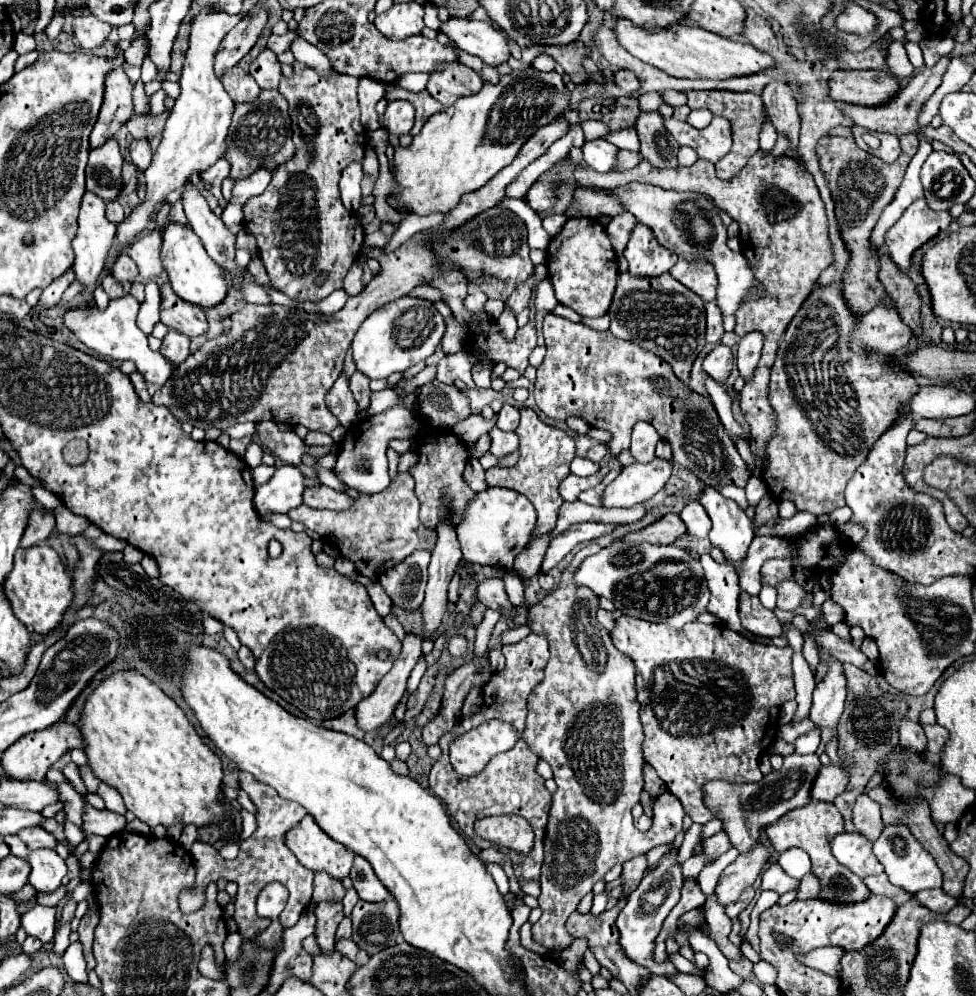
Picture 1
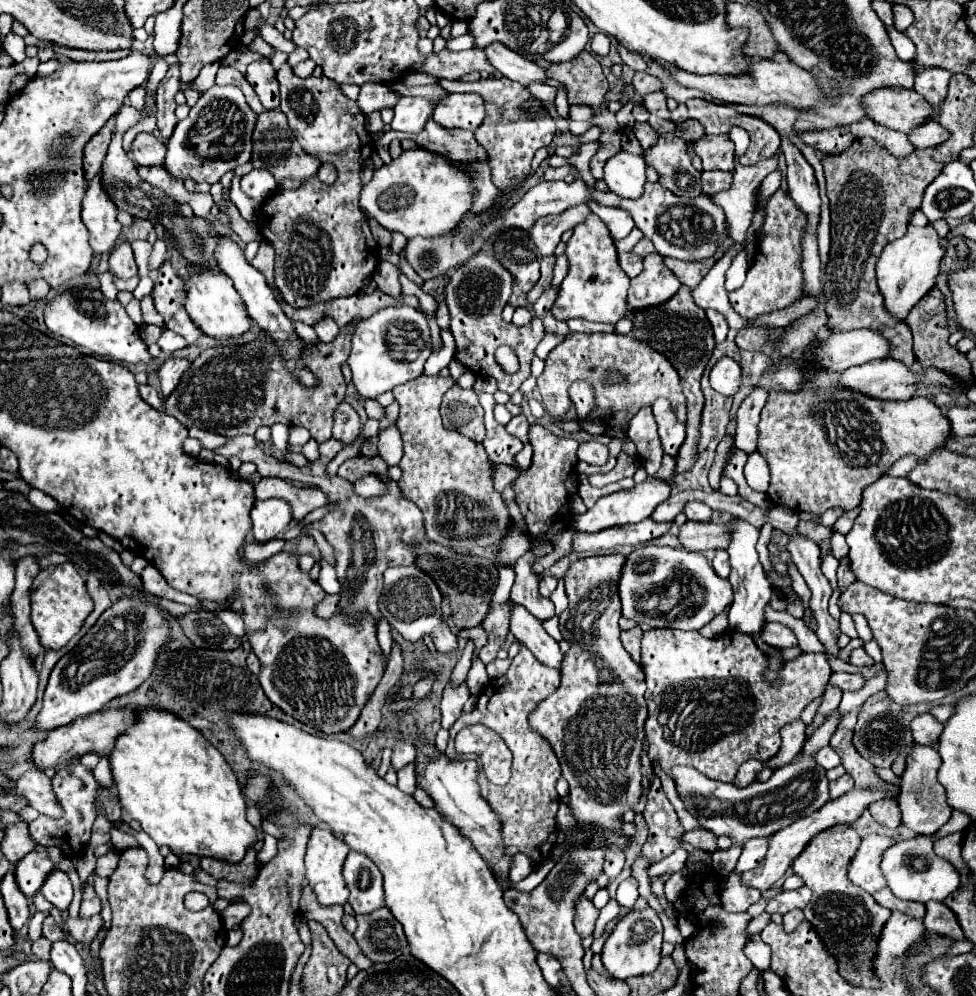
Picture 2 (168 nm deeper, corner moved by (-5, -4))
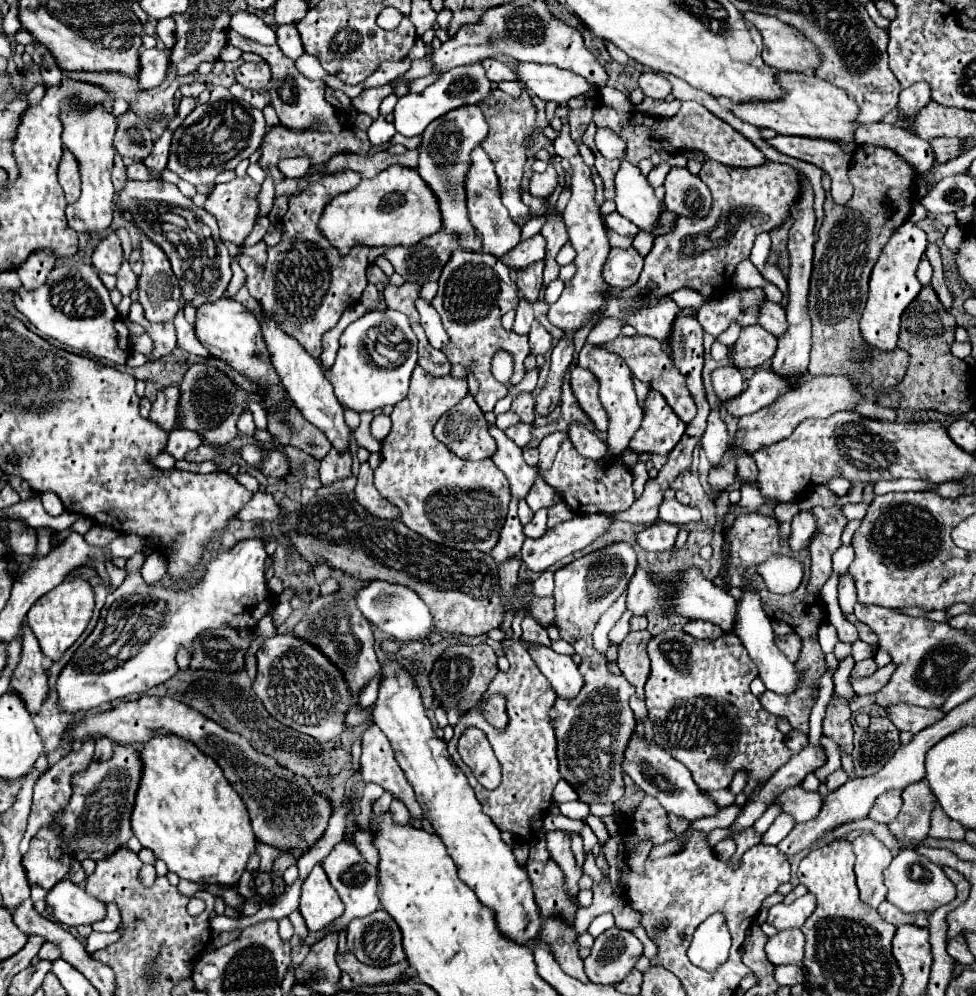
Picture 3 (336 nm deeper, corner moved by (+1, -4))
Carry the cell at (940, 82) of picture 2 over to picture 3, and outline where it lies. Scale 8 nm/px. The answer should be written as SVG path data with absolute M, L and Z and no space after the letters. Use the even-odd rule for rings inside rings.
M916 82L900 92L900 102L898 102L898 126L908 130L908 118L924 108L924 104L930 102L930 84L928 82Z

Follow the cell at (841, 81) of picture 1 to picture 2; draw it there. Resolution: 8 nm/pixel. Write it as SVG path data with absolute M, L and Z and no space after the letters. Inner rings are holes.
M880 88L880 90L874 90L874 92L866 94L864 106L866 106L866 114L870 118L874 118L878 124L882 124L890 130L904 132L904 134L908 134L916 126L924 124L926 120L934 118L934 108L930 108L930 104L926 104L924 96L918 96L918 92L906 90L906 88Z

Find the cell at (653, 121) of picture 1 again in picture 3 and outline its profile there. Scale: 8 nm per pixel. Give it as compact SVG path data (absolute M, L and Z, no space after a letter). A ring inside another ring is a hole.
M670 168L664 180L664 190L664 204L680 216L706 216L710 210L712 198L708 186L696 174L688 172L688 168Z

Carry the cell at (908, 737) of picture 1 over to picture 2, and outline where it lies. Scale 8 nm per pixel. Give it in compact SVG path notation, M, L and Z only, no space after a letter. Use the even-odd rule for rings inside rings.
M916 744L906 760L906 772L902 774L902 792L898 796L900 810L902 810L902 824L916 834L936 834L952 814L952 808L946 802L946 790L942 784L938 784L938 768L940 768L940 756L932 746L920 746Z

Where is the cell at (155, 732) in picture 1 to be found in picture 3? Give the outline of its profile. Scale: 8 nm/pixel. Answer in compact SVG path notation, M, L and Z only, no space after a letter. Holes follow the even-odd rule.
M158 734L152 740L142 742L138 752L142 774L130 816L134 836L144 848L150 848L156 858L164 860L168 870L176 872L180 878L204 884L236 884L246 868L248 856L256 850L256 838L250 828L246 804L224 778L222 768L202 754L192 742L174 734Z

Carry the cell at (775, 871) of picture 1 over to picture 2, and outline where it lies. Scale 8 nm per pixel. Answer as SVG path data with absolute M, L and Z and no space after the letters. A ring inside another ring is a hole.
M802 886L800 890L784 890L776 898L768 900L766 912L784 916L790 910L804 910L806 904L810 902L810 898L812 898L812 892L806 886Z

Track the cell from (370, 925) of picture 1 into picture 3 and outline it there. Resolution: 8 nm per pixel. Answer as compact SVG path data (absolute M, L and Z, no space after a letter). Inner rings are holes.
M382 908L348 924L348 950L372 966L390 966L406 958L400 928Z

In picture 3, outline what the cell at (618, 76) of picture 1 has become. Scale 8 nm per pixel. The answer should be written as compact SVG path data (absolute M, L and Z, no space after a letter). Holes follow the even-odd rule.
M642 72L638 78L638 88L644 92L644 96L664 100L670 94L670 84L664 80L658 72Z

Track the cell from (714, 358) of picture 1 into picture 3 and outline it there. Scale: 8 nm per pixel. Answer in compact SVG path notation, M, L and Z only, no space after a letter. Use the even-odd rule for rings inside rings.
M728 364L728 366L720 366L712 372L712 388L716 392L716 396L726 402L730 398L736 398L740 396L740 392L744 390L744 384L742 384L742 374L736 366Z

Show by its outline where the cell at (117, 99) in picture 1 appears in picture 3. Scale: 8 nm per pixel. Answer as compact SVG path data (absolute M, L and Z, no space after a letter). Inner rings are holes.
M64 148L64 156L58 168L58 180L60 180L60 186L64 188L66 202L68 204L76 202L80 196L80 164L76 156L68 152L68 148Z

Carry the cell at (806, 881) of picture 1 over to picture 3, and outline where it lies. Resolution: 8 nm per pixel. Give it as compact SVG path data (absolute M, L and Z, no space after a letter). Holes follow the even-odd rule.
M780 930L776 936L768 938L766 954L772 964L796 964L802 966L804 956L804 934L802 930Z

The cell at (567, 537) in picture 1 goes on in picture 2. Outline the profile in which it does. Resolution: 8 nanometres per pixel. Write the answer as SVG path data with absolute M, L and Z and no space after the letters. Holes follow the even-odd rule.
M646 518L636 524L624 524L596 534L576 532L574 552L614 548L614 546L642 546L658 536L664 536L668 530L670 530L670 522L654 522L652 518Z

